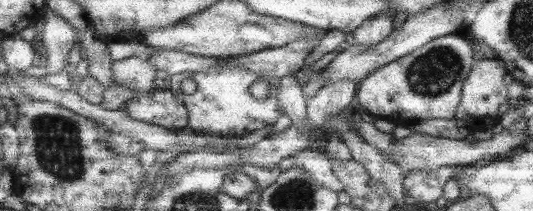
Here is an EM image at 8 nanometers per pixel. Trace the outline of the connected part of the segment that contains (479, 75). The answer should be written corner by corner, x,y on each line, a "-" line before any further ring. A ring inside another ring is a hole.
499,59
475,60
469,75
462,85
462,94
454,118
463,121
472,131
491,129
500,123
499,108
507,99
507,86
503,78
507,74
504,63

